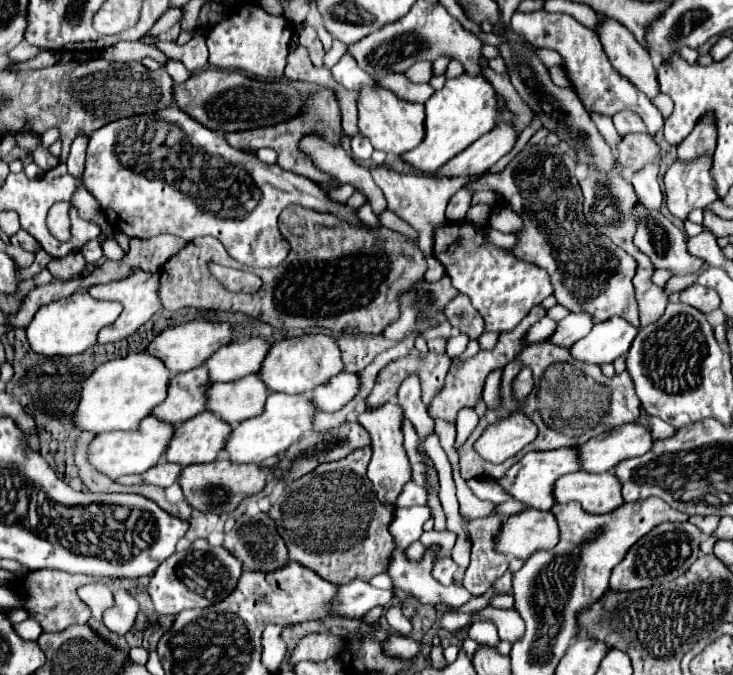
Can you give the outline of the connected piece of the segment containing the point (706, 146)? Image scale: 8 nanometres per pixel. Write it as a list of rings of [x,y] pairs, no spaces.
[[[706,113],[692,129],[688,137],[684,137],[678,145],[678,159],[692,159],[694,155],[714,153],[716,149],[716,117]]]

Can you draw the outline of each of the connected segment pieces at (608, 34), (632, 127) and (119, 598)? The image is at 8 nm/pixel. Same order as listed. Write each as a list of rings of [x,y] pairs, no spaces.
[[[604,17],[600,19],[596,33],[604,45],[612,67],[620,75],[630,79],[642,93],[648,95],[648,99],[660,95],[658,75],[648,51],[622,23],[616,23],[616,19],[612,17]]]
[[[622,111],[618,115],[614,115],[614,125],[616,131],[624,137],[628,133],[646,133],[646,125],[642,123],[642,119],[638,115],[634,115],[632,111]]]
[[[114,591],[114,599],[114,607],[104,615],[104,625],[116,635],[126,635],[136,623],[140,607],[138,601],[126,591]]]

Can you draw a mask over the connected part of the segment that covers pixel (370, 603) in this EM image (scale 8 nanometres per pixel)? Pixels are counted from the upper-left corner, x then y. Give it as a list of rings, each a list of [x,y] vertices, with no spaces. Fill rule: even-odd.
[[[354,581],[338,587],[338,595],[332,603],[332,611],[342,617],[360,617],[378,605],[390,603],[394,591],[376,589],[366,581]]]

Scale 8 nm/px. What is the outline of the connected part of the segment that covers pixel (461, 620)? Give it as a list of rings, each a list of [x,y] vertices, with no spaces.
[[[477,611],[469,613],[444,613],[440,620],[440,626],[448,631],[456,631],[471,622]]]

